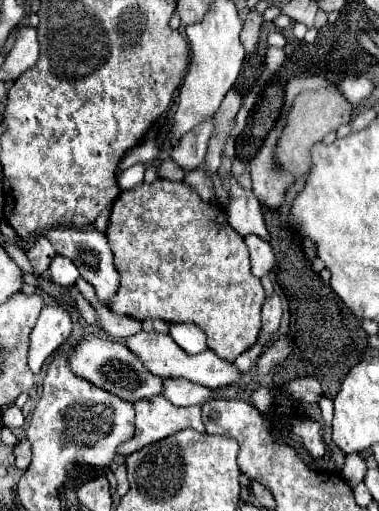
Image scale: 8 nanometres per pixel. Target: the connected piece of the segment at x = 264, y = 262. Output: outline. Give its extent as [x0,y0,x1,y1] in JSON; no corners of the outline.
[245,234,275,278]

